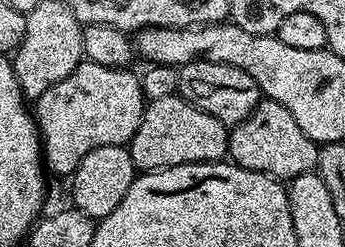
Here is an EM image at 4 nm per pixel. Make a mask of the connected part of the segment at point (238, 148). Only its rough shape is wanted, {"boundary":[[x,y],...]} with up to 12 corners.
{"boundary":[[263,98],[229,128],[228,155],[289,181],[320,163],[292,113]]}

